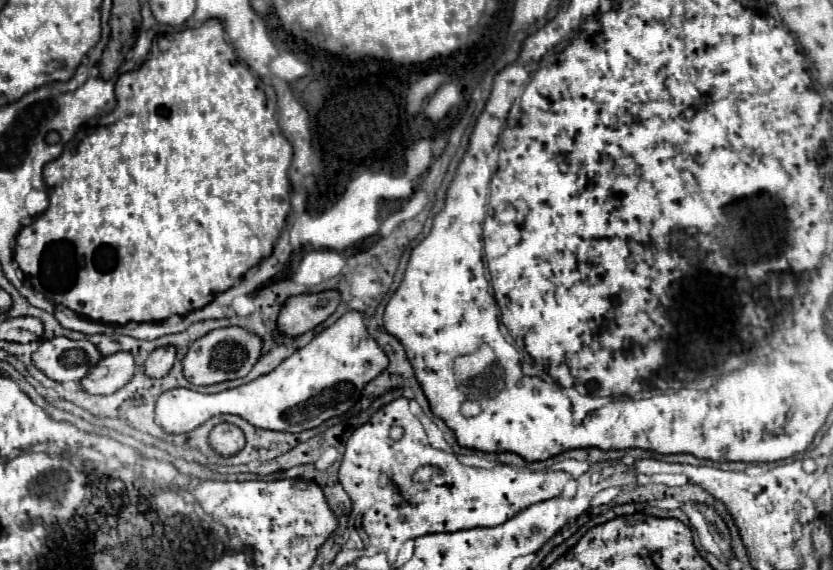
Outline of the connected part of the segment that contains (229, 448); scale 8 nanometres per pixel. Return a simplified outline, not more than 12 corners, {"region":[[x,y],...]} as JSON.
{"region":[[232,424],[210,432],[210,446],[220,456],[244,448],[244,434]]}

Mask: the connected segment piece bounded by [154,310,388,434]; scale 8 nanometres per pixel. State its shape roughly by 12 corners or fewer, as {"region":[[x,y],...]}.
{"region":[[350,310],[274,372],[158,398],[184,434],[236,414],[298,434],[348,412],[388,356]]}

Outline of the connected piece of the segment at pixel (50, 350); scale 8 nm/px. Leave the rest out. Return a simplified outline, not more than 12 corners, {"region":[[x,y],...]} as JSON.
{"region":[[40,340],[34,366],[56,382],[80,380],[100,360],[88,340]]}

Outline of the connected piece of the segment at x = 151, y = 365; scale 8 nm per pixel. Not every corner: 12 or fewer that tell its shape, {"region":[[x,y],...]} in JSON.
{"region":[[174,346],[154,350],[144,374],[162,378],[174,364]]}

